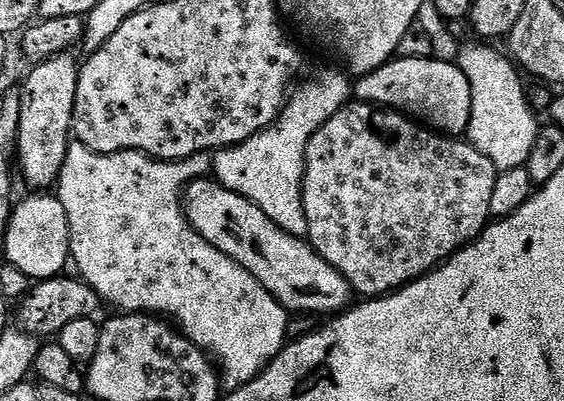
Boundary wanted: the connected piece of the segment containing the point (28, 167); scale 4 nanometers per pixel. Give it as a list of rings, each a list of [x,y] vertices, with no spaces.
[[[73,53],[57,54],[52,60],[44,60],[31,65],[30,75],[22,82],[20,93],[20,132],[16,147],[16,162],[20,167],[20,178],[27,182],[34,192],[46,192],[57,183],[60,172],[64,168],[64,156],[72,141],[70,121],[76,104],[76,84],[78,83],[79,59],[74,59]]]

